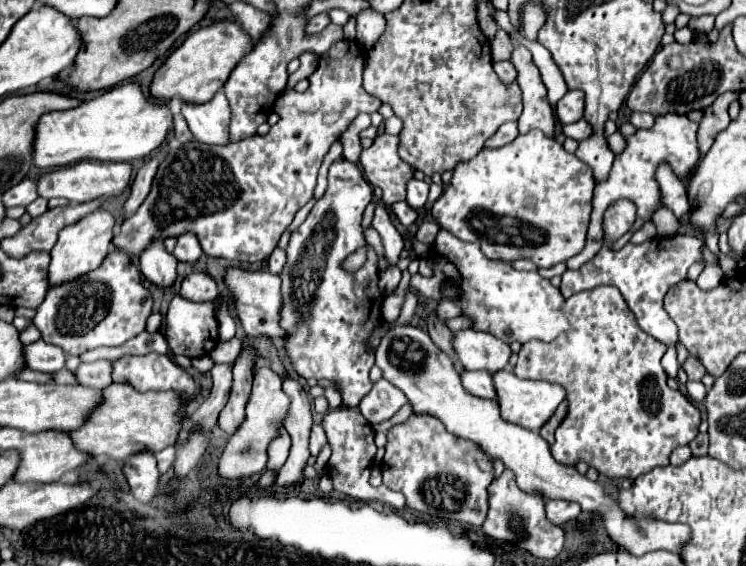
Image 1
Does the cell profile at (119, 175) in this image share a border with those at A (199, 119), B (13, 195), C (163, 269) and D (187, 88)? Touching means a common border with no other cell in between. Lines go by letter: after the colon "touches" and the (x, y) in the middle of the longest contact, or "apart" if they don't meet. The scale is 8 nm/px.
A: apart
B: touches (36, 189)
C: apart
D: apart

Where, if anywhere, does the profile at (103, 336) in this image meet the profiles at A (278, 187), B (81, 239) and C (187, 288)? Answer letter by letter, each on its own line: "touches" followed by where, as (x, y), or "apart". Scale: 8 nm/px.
A: touches (121, 251)
B: touches (81, 276)
C: apart

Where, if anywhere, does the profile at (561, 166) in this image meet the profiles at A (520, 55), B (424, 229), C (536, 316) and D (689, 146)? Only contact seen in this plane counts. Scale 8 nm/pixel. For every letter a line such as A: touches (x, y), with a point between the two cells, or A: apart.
A: touches (540, 130)
B: touches (437, 223)
C: touches (476, 244)
D: touches (588, 225)

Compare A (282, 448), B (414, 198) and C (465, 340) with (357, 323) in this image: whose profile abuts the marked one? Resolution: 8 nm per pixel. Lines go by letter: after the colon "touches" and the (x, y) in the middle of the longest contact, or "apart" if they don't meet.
A: apart
B: apart
C: apart

